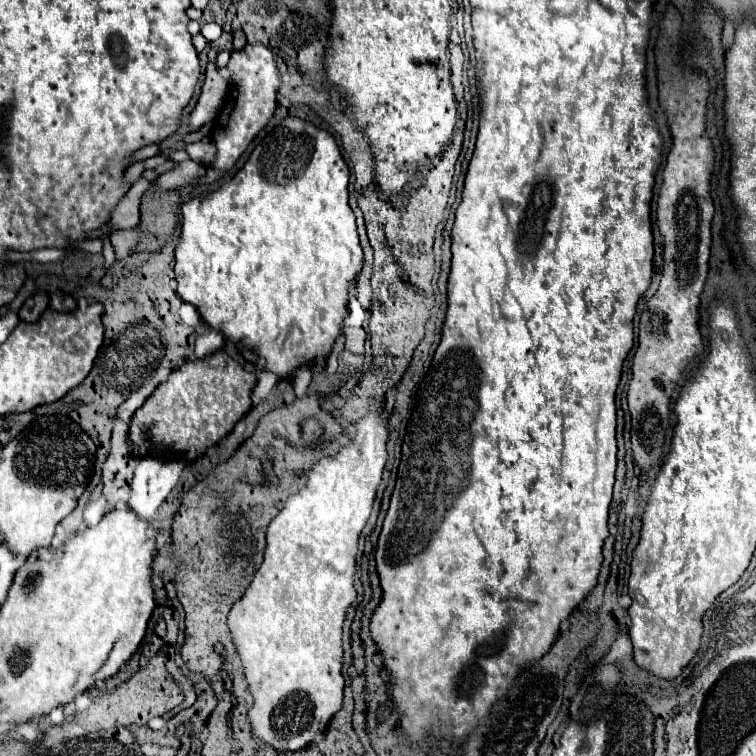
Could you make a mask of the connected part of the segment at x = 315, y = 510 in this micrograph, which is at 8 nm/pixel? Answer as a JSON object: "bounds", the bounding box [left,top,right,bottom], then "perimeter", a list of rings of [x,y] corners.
{"bounds":[228,403,388,751],"perimeter":[[[380,403],[374,405],[374,409],[362,417],[356,423],[356,437],[348,447],[342,447],[340,453],[336,457],[324,457],[318,461],[318,465],[314,469],[308,471],[308,481],[304,485],[304,489],[300,489],[298,493],[290,495],[284,509],[272,519],[272,523],[268,525],[268,545],[264,551],[264,563],[260,565],[260,569],[256,571],[250,587],[246,589],[246,593],[234,603],[230,615],[228,615],[228,629],[232,635],[232,643],[236,647],[236,655],[242,661],[242,669],[244,669],[244,677],[248,683],[248,691],[254,697],[254,705],[248,711],[248,719],[250,719],[250,731],[252,737],[256,741],[262,741],[266,745],[270,745],[276,751],[300,751],[304,747],[308,747],[312,743],[312,739],[316,737],[316,733],[326,727],[330,723],[330,719],[342,709],[342,689],[344,689],[344,677],[342,677],[342,623],[346,617],[346,609],[354,603],[356,599],[356,589],[354,589],[354,573],[356,573],[356,553],[358,553],[358,537],[360,531],[364,529],[370,511],[372,511],[372,503],[376,497],[376,489],[380,485],[382,479],[382,471],[388,459],[388,451],[386,451],[386,441],[388,441],[388,415],[384,411],[384,407]]]}

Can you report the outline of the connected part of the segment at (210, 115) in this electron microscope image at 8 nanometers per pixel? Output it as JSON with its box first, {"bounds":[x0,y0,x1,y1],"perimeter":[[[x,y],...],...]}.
{"bounds":[190,63,230,131],"perimeter":[[[208,63],[206,67],[206,81],[202,85],[202,93],[198,99],[198,105],[194,107],[190,115],[190,125],[194,131],[198,131],[204,123],[214,121],[227,99],[230,92],[230,83],[224,73],[216,67],[216,63]]]}

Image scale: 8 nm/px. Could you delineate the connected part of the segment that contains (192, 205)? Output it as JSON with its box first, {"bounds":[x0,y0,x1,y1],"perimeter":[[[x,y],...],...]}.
{"bounds":[174,117,364,379],"perimeter":[[[288,117],[270,135],[264,137],[264,141],[248,157],[246,165],[228,183],[224,183],[216,193],[204,195],[200,205],[198,205],[198,197],[194,197],[182,205],[182,235],[180,235],[180,243],[176,247],[176,265],[174,265],[178,297],[184,303],[194,305],[196,311],[200,313],[200,319],[206,325],[210,325],[212,329],[220,331],[226,337],[226,341],[252,349],[258,357],[264,357],[266,359],[264,371],[270,371],[270,373],[278,375],[280,379],[292,379],[292,375],[298,369],[312,365],[316,359],[328,359],[336,345],[336,339],[344,335],[342,321],[348,311],[350,287],[356,281],[356,277],[364,265],[364,253],[362,253],[362,247],[358,241],[354,213],[348,205],[348,181],[350,181],[350,169],[344,163],[334,137],[330,133],[314,127],[308,121]]]}

